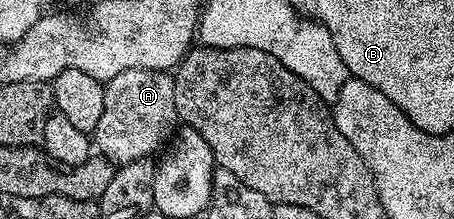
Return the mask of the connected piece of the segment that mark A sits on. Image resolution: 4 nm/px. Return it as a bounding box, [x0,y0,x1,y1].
[93,70,179,164]

